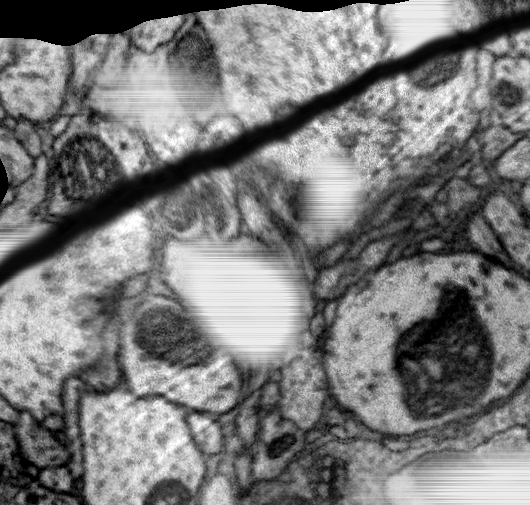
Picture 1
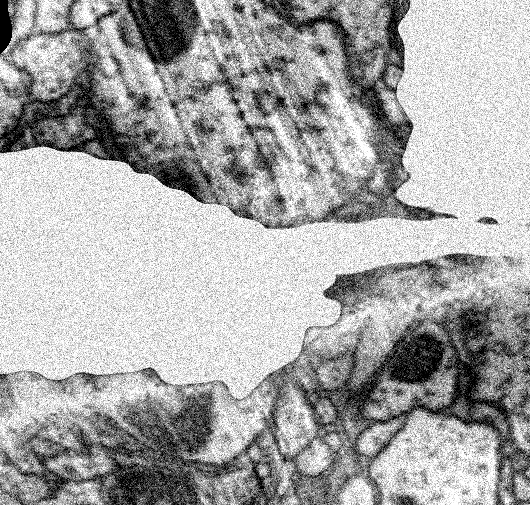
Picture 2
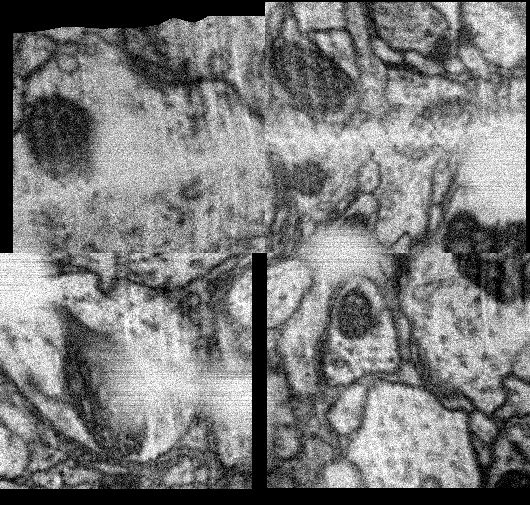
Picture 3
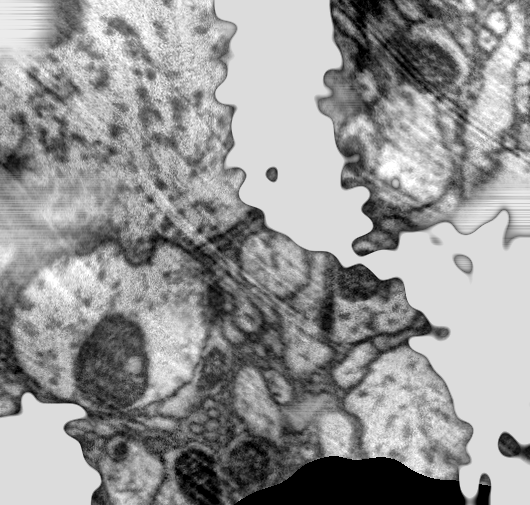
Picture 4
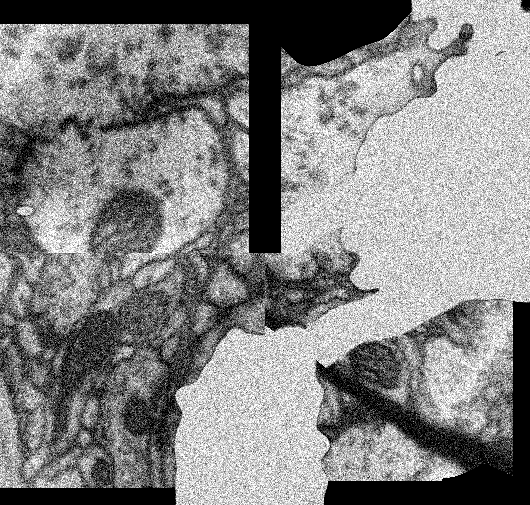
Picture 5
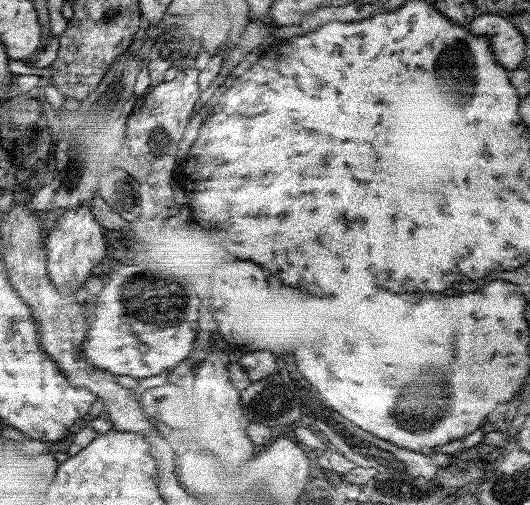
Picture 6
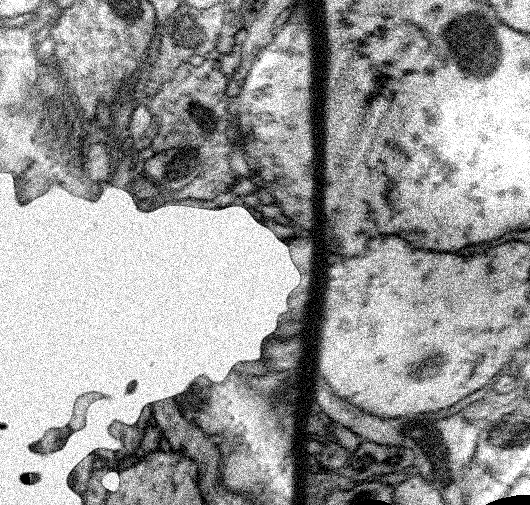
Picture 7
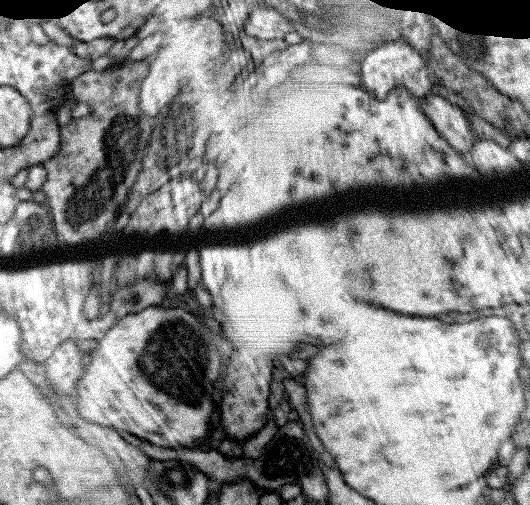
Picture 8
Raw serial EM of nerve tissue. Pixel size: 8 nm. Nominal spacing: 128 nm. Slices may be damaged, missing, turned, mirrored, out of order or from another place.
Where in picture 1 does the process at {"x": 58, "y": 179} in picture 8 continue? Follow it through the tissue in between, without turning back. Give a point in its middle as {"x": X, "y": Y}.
{"x": 111, "y": 71}

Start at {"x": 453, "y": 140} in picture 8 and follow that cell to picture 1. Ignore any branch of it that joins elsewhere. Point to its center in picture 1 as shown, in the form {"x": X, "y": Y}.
{"x": 464, "y": 13}

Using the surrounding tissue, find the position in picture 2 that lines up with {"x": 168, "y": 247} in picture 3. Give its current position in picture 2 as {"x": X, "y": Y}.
{"x": 265, "y": 162}

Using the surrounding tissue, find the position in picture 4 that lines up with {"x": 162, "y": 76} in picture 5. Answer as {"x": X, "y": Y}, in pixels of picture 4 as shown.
{"x": 75, "y": 228}

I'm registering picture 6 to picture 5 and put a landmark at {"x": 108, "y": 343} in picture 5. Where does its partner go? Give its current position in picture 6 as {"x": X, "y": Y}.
{"x": 142, "y": 69}

